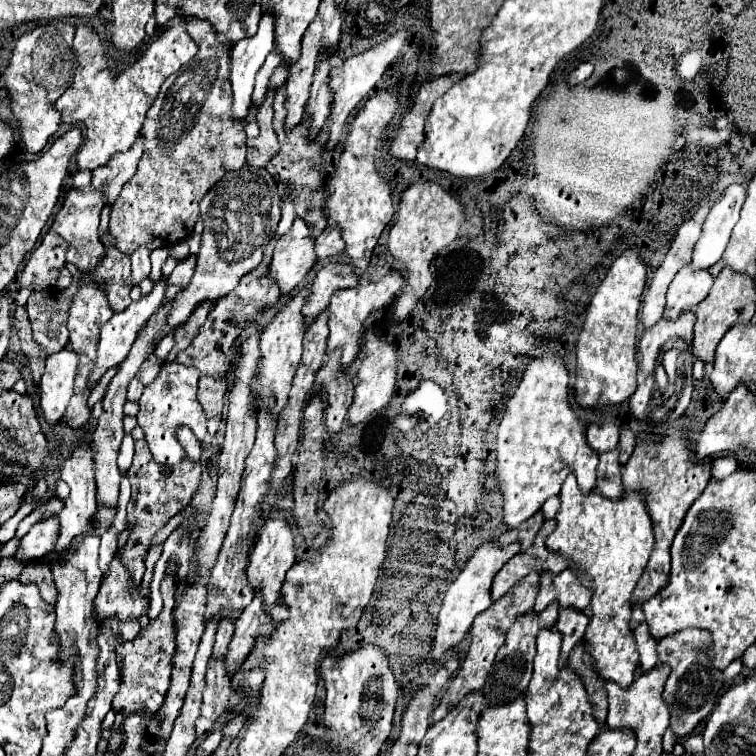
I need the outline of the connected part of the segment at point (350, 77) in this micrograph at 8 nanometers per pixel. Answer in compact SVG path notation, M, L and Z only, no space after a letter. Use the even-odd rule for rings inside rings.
M403 29L403 31L395 33L393 37L389 37L387 43L383 43L383 45L379 45L375 49L369 49L369 51L365 51L361 55L355 55L355 57L351 57L347 61L343 61L339 65L339 69L331 69L331 73L329 73L329 89L333 93L333 99L331 99L331 113L329 113L331 123L327 127L329 139L325 143L327 151L333 151L337 145L341 145L341 137L345 137L343 129L347 125L347 119L367 99L367 95L373 93L375 83L383 77L383 73L387 71L387 67L391 65L391 61L399 57L401 47L405 45L405 39L407 39L407 31Z

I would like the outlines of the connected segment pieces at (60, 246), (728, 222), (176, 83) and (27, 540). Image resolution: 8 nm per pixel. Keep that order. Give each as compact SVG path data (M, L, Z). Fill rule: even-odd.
M49 231L41 239L41 245L31 253L19 279L21 287L31 291L51 289L59 277L61 265L65 263L65 253L67 253L67 247L61 241L61 237Z
M733 183L727 187L725 195L711 207L699 241L693 247L693 259L691 259L691 269L701 271L701 269L711 269L723 255L729 235L739 221L739 211L745 201L745 183Z
M189 19L189 21L187 21L187 33L189 33L191 39L197 43L199 51L197 51L197 55L195 55L187 65L183 65L177 73L173 73L171 77L167 77L167 81L161 85L161 91L159 91L155 103L151 105L151 109L149 109L149 113L147 113L147 119L145 119L145 125L143 125L143 129L141 129L141 135L143 135L143 139L145 139L145 145L143 145L143 157L141 157L141 161L139 161L139 165L137 165L137 173L135 173L133 179L125 185L125 189L121 191L121 197L117 199L117 203L115 203L113 209L111 209L109 229L111 229L111 235L113 235L113 239L115 239L115 247L117 247L121 253L125 253L125 255L131 255L135 249L139 249L139 247L143 247L143 245L145 245L149 251L153 251L153 249L161 249L161 247L171 247L171 245L175 245L175 243L187 239L187 237L193 233L193 227L195 227L195 223L197 223L197 219L199 219L199 201L201 201L201 197L203 197L227 171L237 171L239 167L245 165L245 131L243 131L245 121L241 121L241 125L233 125L233 123L229 121L229 49L231 49L231 47L229 47L229 45L221 45L221 43L217 41L217 37L213 37L213 27L211 27L207 21L201 21L201 19Z
M57 517L39 521L31 527L31 531L19 541L19 547L15 551L15 557L19 561L33 561L33 559L41 559L45 557L51 547L53 541L57 539Z

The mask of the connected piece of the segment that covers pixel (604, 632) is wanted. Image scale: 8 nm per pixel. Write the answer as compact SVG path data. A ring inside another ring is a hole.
M569 475L561 487L561 493L559 493L561 505L555 515L557 527L545 541L545 547L551 553L561 555L569 561L569 569L579 573L585 587L593 587L593 595L591 595L591 603L589 603L591 621L585 629L581 643L587 645L585 651L593 657L593 669L597 671L597 675L603 681L613 681L623 689L627 689L633 683L635 669L639 665L637 647L633 641L633 633L629 629L629 617L631 617L629 597L631 597L647 561L649 561L649 555L651 555L653 543L655 543L653 527L649 523L649 513L645 509L645 503L641 501L641 497L643 497L643 493L629 493L621 501L609 501L593 491L583 495L581 489L577 487L573 475Z

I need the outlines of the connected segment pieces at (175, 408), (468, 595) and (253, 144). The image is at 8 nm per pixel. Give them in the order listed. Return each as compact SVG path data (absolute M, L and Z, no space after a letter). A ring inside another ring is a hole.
M165 363L157 379L145 387L139 399L137 423L145 433L153 459L161 465L177 465L181 463L181 459L185 459L185 451L173 437L173 429L177 429L179 425L187 425L199 441L207 435L207 417L201 409L201 403L197 401L199 377L201 375L197 373L197 369L189 369L187 365L181 363Z
M489 541L489 543L483 543L475 551L475 555L467 561L467 565L461 571L461 575L447 589L445 599L443 599L443 605L441 605L441 611L437 615L437 631L435 631L435 641L433 641L431 663L439 663L441 657L449 649L457 647L465 639L467 631L471 629L473 619L493 603L491 601L491 583L493 583L493 577L517 553L519 553L519 543L511 543L507 547L497 547L495 541Z
M273 93L265 95L263 105L257 111L257 121L259 121L259 137L253 141L247 141L247 163L255 167L265 167L277 153L279 153L279 143L277 135L273 131Z

